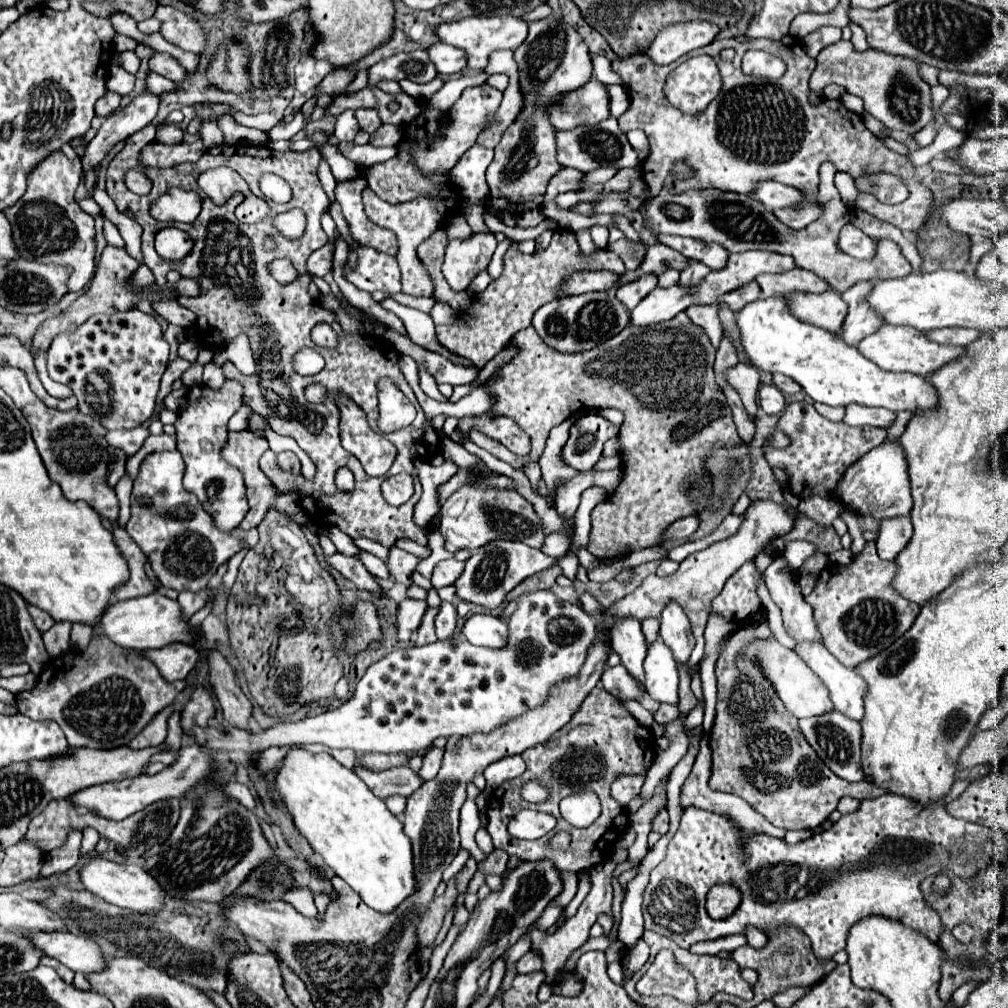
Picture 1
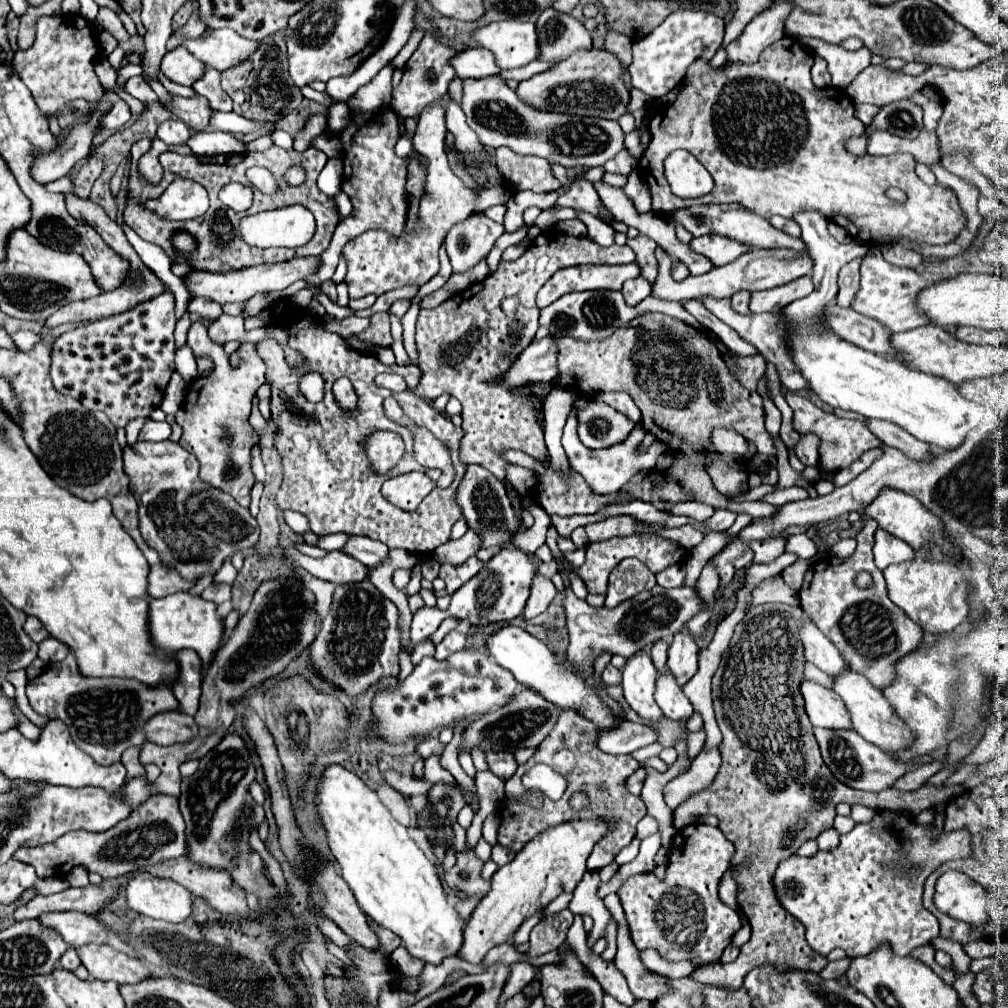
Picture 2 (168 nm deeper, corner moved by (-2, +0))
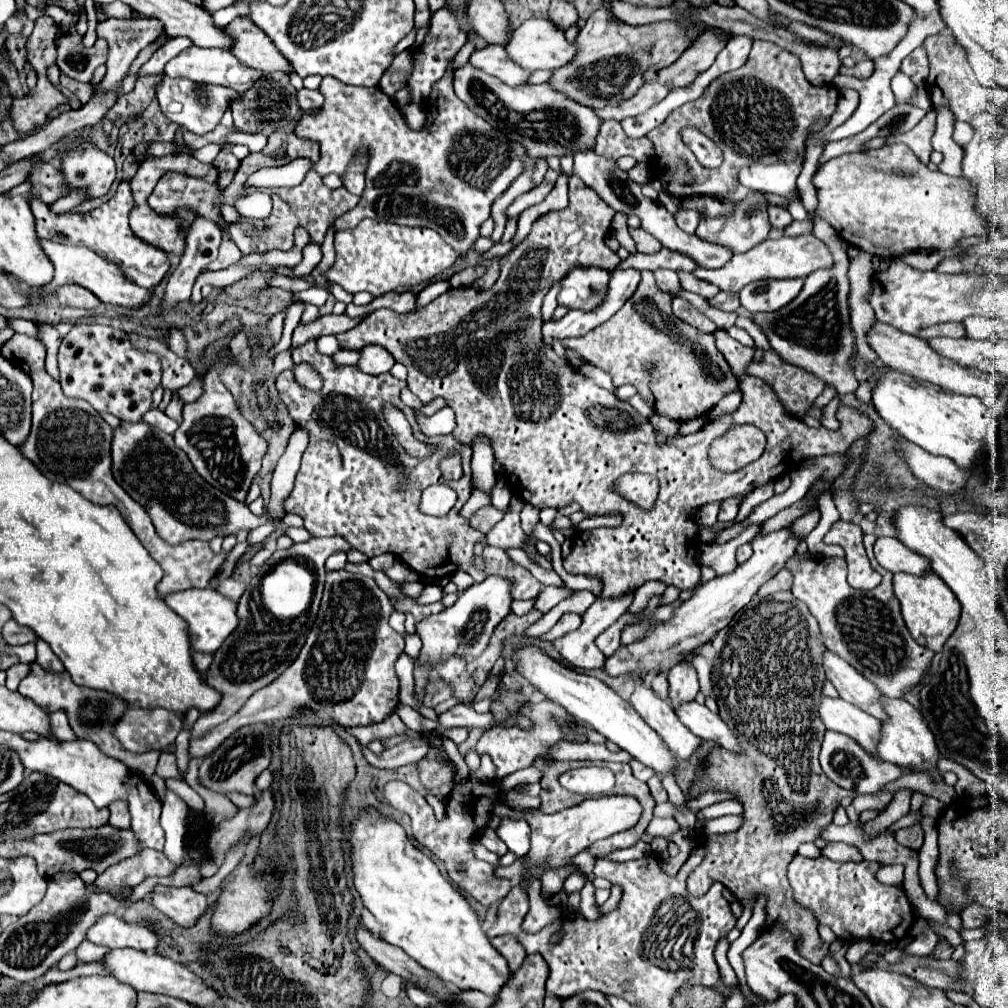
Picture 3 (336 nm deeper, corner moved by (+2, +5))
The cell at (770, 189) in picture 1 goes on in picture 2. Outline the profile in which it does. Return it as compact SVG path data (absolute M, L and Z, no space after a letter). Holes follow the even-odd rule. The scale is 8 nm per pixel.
M798 213L794 219L802 227L802 241L814 259L814 291L808 297L782 309L782 313L790 325L790 355L796 361L800 373L810 381L810 389L836 409L848 409L870 419L890 421L912 433L916 439L928 445L936 445L944 451L952 451L962 445L968 431L982 421L982 405L964 399L956 385L942 377L922 373L890 357L868 353L822 327L822 309L838 293L838 271L854 257L868 253L868 247L860 245L858 241L848 245L838 243L828 233L828 221L820 217L820 213Z

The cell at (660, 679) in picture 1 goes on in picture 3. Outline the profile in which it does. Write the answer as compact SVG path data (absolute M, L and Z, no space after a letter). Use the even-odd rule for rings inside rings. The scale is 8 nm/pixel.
M692 700L688 704L678 704L674 708L674 712L676 712L678 720L684 726L688 726L688 730L692 734L696 734L698 738L718 742L720 746L724 746L728 750L740 750L730 728L720 720L718 714L710 712L706 706L700 706L698 702Z

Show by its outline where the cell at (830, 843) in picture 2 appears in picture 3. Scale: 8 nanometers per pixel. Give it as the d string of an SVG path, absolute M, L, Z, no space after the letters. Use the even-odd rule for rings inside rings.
M828 842L824 848L822 848L822 856L830 858L830 860L838 860L838 862L846 862L846 860L862 860L860 852L850 846L850 844L844 844L844 842Z

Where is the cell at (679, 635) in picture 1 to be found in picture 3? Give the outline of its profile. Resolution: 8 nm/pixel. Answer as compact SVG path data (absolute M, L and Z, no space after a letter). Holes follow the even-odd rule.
M680 660L680 664L674 664L668 672L670 682L670 704L676 706L686 700L694 700L698 694L698 676L696 668L688 660Z

